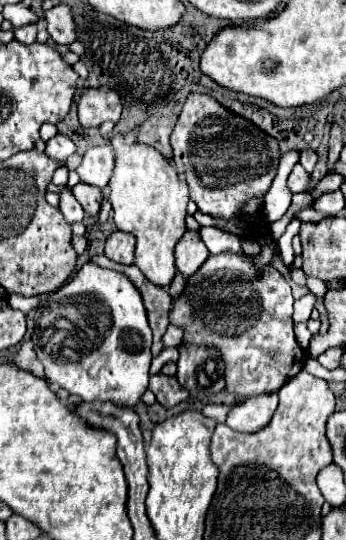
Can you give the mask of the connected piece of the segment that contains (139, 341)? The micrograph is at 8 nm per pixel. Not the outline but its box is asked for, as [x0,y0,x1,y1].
[34,262,152,408]

